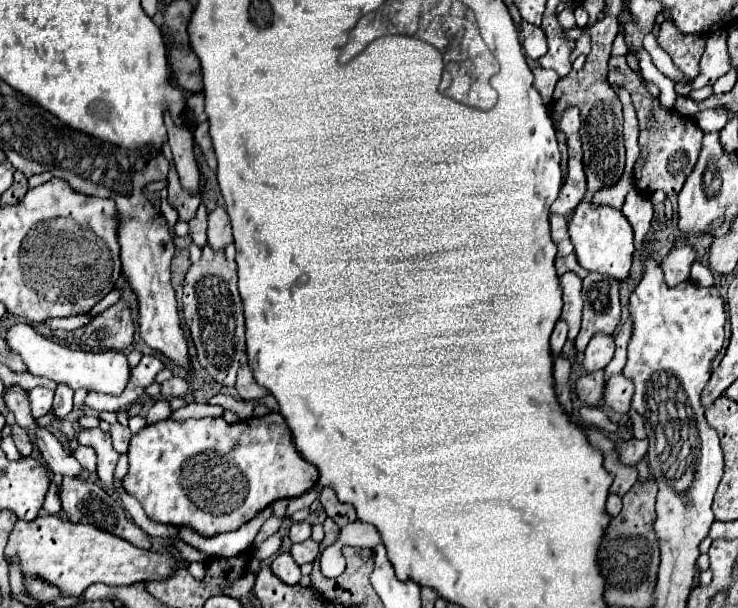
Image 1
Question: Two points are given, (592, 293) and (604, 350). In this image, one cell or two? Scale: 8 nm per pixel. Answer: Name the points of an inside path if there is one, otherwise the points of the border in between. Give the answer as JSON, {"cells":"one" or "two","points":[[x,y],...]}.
{"cells":"two","points":[[584,353],[585,349],[588,347],[588,344],[590,343],[590,340],[596,334],[602,333],[612,335]]}

